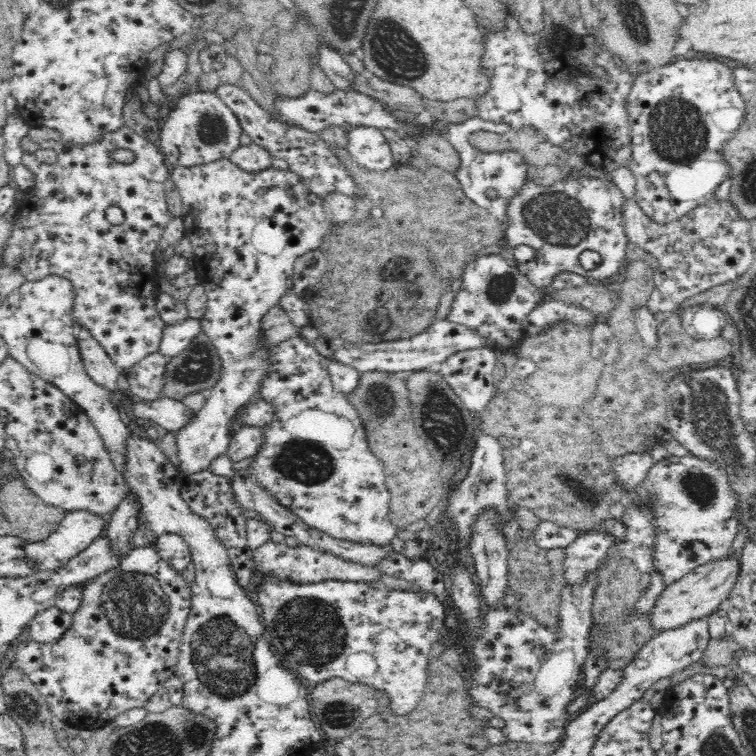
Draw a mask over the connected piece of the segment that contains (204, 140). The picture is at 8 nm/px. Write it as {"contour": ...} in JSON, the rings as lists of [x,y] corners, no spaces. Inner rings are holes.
{"contour":[[[214,91],[180,96],[174,110],[165,112],[160,128],[156,142],[160,152],[170,164],[184,168],[200,166],[220,158],[229,159],[230,154],[240,146],[240,134],[243,131],[234,111]]]}

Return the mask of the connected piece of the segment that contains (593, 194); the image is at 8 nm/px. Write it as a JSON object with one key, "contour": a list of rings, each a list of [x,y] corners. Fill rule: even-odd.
{"contour":[[[584,171],[549,186],[537,186],[526,180],[506,206],[508,225],[501,243],[513,249],[526,244],[536,250],[530,262],[519,263],[516,268],[538,289],[550,289],[552,279],[561,272],[574,272],[599,283],[625,270],[629,242],[624,230],[625,200],[623,192],[612,181],[592,177]],[[584,250],[594,250],[601,256],[601,262],[591,271],[585,270],[578,261]]]}

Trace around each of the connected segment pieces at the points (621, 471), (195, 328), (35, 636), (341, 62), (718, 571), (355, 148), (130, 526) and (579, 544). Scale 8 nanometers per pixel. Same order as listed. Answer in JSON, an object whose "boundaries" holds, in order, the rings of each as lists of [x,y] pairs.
{"boundaries":[[[[629,453],[623,456],[617,456],[611,459],[611,467],[612,470],[615,472],[615,481],[619,482],[619,485],[625,490],[627,496],[628,492],[632,492],[644,478],[646,478],[646,474],[648,474],[648,468],[652,466],[655,462],[654,458],[649,454],[646,453]]],[[[188,318],[184,322],[174,325],[166,325],[158,349],[158,353],[170,359],[182,353],[190,341],[202,332],[201,321]]],[[[56,605],[36,614],[29,622],[29,639],[34,642],[56,642],[72,624],[72,613],[66,613]]],[[[325,44],[318,46],[317,61],[319,67],[336,88],[352,92],[354,90],[354,72],[351,71],[350,65],[344,59],[344,55],[337,50]]],[[[727,555],[714,560],[714,562],[706,562],[702,566],[697,566],[694,570],[688,572],[689,574],[666,587],[660,593],[652,610],[648,612],[651,627],[659,632],[707,618],[719,608],[725,598],[728,598],[732,587],[736,586],[740,576],[740,563],[732,555]]],[[[354,126],[348,130],[346,138],[348,139],[346,149],[358,164],[376,171],[386,171],[396,165],[392,149],[381,129]]],[[[130,493],[120,501],[120,504],[107,517],[108,523],[104,530],[104,536],[110,539],[112,553],[126,556],[132,548],[129,547],[129,540],[137,529],[139,514],[139,501],[130,497]]],[[[592,531],[582,534],[565,547],[563,570],[565,583],[578,586],[590,576],[606,557],[610,548],[617,542],[616,537],[604,531]]]]}

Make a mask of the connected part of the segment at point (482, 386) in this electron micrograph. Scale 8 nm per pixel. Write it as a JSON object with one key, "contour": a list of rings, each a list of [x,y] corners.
{"contour":[[[490,346],[484,348],[472,348],[455,353],[444,363],[439,364],[439,374],[448,382],[456,396],[470,413],[480,413],[489,405],[494,404],[494,368],[496,365],[496,354]]]}

